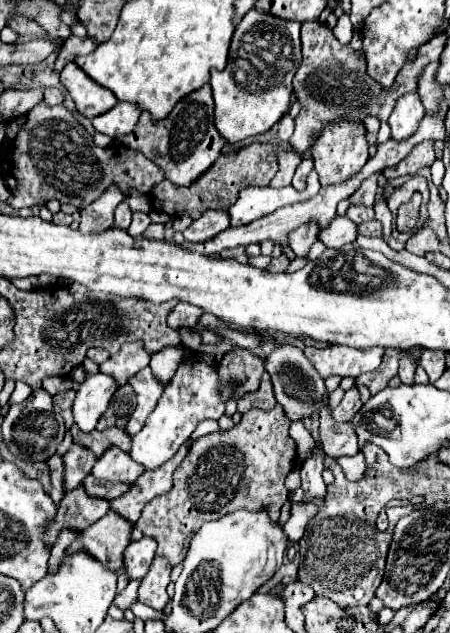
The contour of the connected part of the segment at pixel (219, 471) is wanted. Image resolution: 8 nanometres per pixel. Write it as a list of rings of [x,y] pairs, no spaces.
[[[276,405],[272,411],[250,409],[248,413],[242,415],[242,421],[234,429],[230,429],[226,433],[208,433],[208,435],[200,437],[198,441],[194,441],[184,463],[180,463],[180,467],[176,469],[172,489],[164,495],[152,499],[144,507],[140,519],[136,521],[136,529],[140,529],[144,537],[152,537],[158,543],[156,555],[166,557],[168,563],[172,567],[176,567],[178,563],[184,561],[192,535],[206,521],[220,519],[236,509],[248,509],[248,511],[266,509],[268,515],[272,517],[272,521],[276,521],[280,515],[280,507],[288,499],[288,489],[284,485],[284,479],[292,471],[294,459],[296,459],[296,443],[288,435],[288,429],[290,429],[290,421],[288,421],[286,413],[280,405]]]

